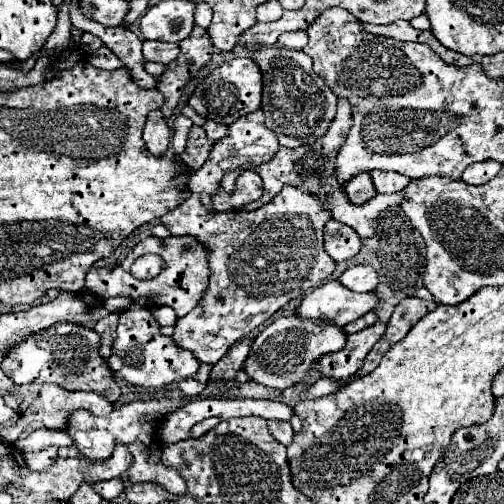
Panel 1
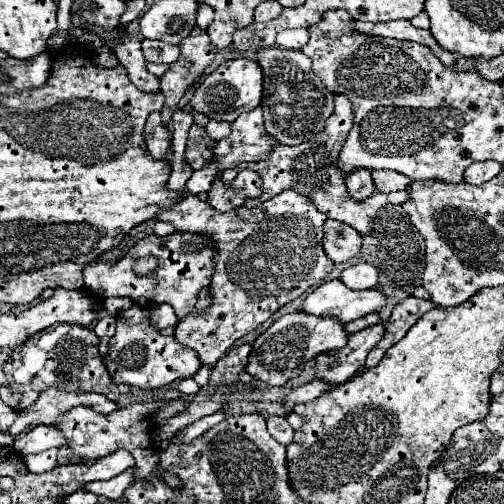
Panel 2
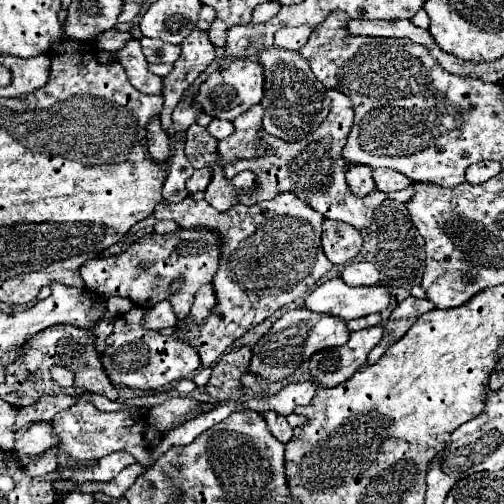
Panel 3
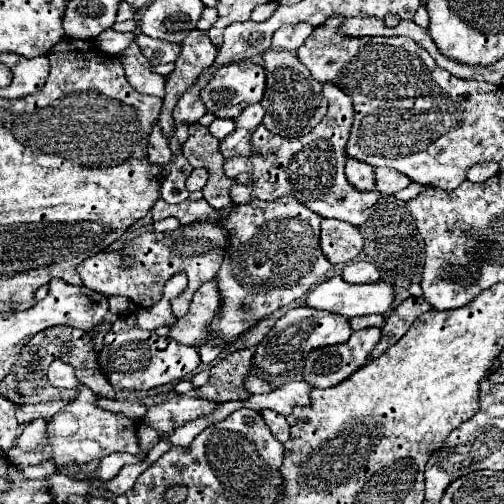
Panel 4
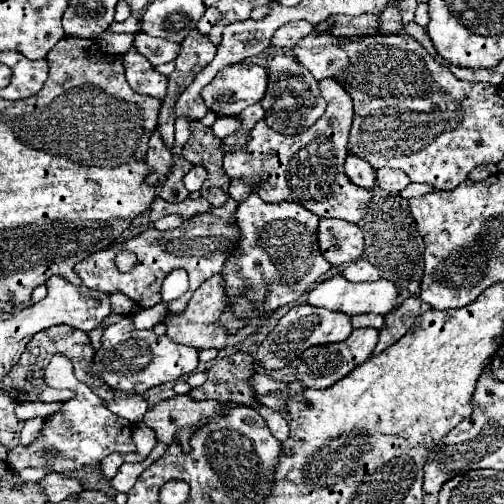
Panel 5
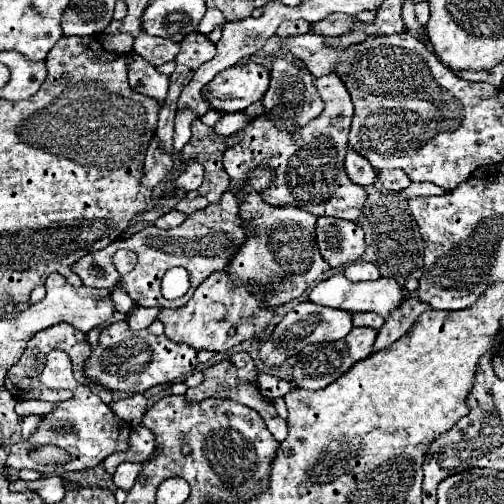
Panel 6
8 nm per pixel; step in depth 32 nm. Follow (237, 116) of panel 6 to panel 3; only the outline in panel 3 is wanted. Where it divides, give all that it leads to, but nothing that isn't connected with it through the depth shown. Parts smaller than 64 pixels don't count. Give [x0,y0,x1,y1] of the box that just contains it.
[208,120,234,140]

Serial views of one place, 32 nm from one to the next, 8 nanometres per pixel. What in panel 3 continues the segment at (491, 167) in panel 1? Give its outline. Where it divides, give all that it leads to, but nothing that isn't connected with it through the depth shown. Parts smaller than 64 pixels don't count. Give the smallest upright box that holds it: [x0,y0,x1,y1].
[466,161,501,184]

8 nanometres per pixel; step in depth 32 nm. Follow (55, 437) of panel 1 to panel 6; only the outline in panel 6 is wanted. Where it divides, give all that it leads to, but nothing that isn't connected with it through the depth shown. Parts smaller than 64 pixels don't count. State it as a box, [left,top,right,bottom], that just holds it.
[22,416,38,438]

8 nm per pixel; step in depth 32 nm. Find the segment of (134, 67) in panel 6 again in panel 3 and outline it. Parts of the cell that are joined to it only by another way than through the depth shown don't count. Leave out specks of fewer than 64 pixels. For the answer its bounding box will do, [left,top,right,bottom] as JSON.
[116,38,162,94]

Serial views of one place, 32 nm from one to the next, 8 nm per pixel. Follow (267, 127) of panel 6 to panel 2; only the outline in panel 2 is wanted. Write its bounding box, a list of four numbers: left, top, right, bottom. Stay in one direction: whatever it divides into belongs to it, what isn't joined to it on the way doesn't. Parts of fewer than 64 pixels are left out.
[222,94,406,234]

